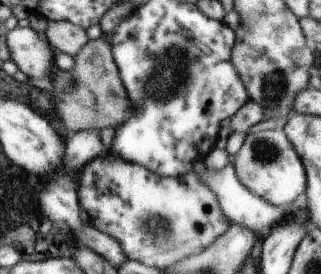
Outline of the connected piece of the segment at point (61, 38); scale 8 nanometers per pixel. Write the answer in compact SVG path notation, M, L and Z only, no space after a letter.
M49 21L45 35L54 50L60 50L71 57L75 57L89 41L86 30L75 27L70 21Z

